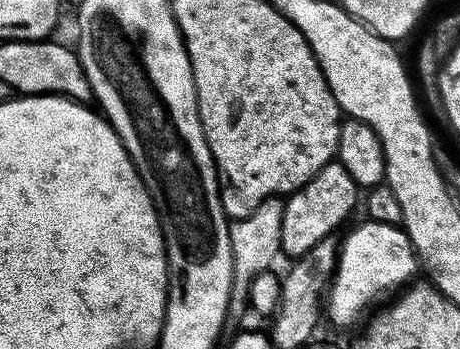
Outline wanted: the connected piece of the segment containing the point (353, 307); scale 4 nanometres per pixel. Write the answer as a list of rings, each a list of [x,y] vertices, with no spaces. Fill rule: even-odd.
[[[370,219],[364,222],[342,240],[337,270],[327,291],[325,313],[335,325],[351,324],[373,301],[412,282],[413,272],[419,269],[417,252],[404,228]]]

